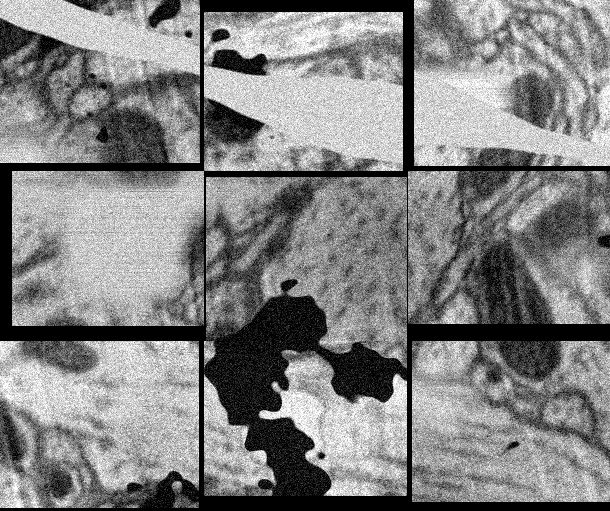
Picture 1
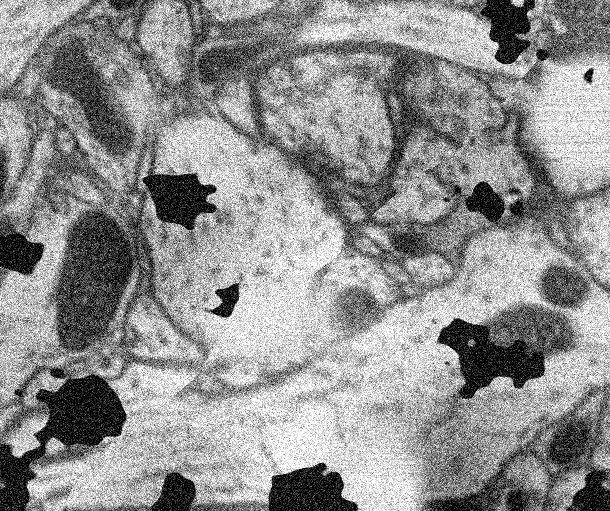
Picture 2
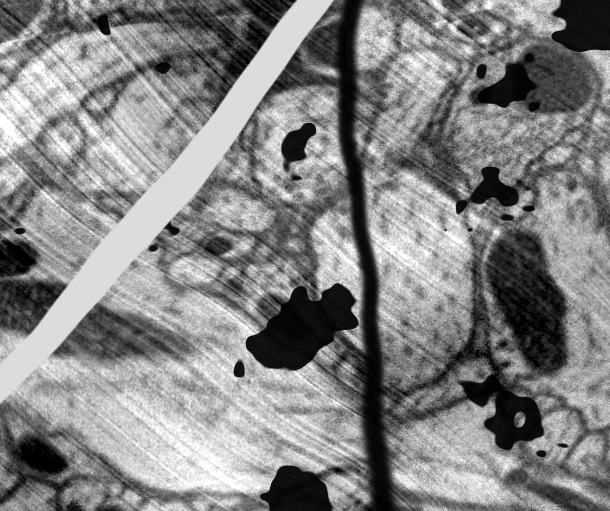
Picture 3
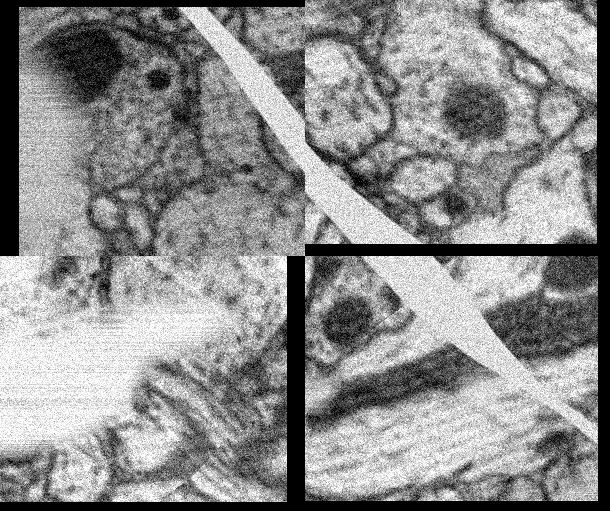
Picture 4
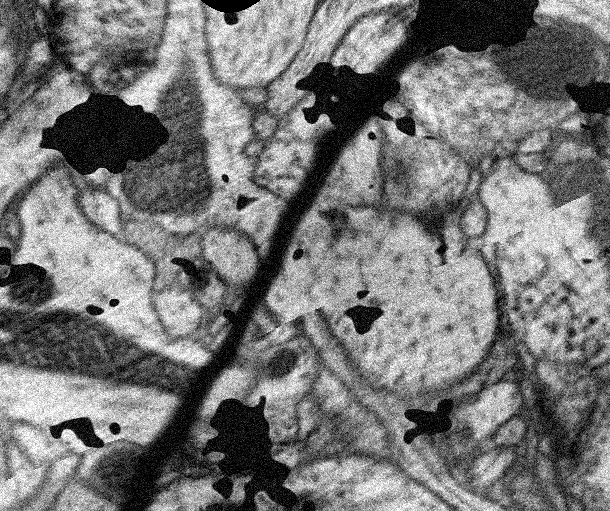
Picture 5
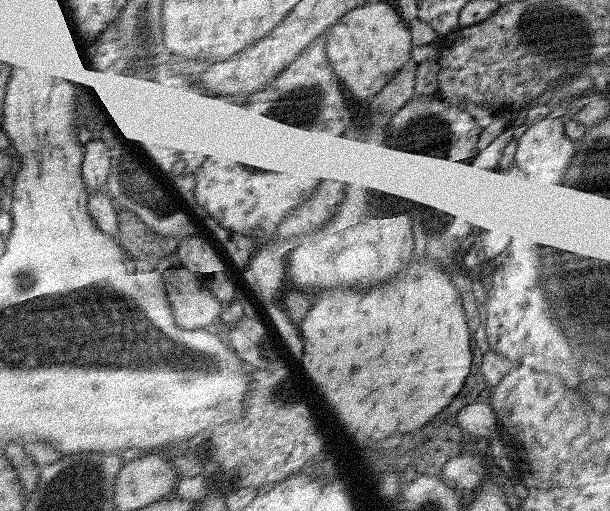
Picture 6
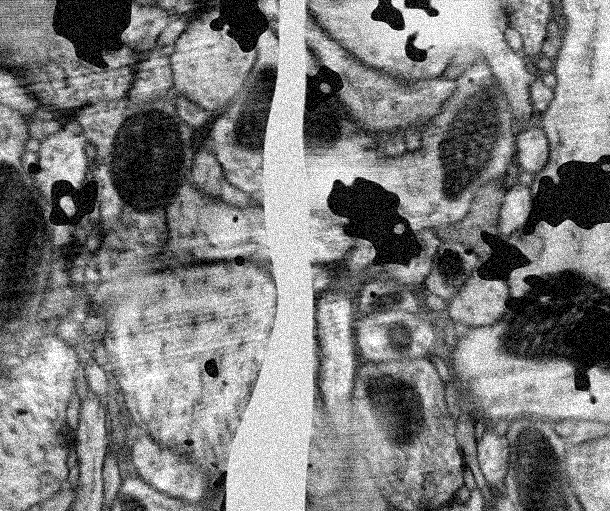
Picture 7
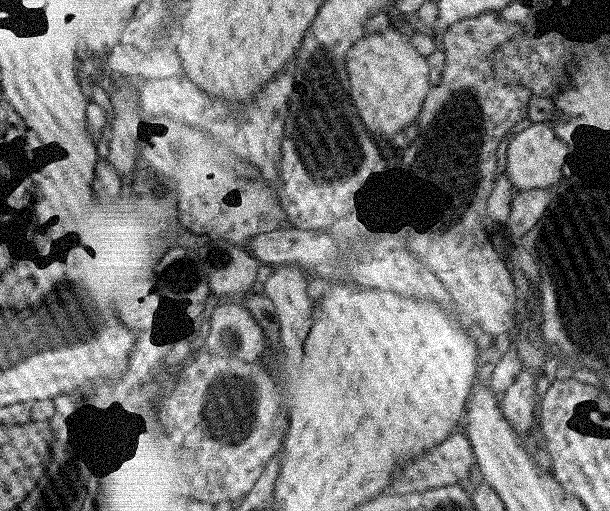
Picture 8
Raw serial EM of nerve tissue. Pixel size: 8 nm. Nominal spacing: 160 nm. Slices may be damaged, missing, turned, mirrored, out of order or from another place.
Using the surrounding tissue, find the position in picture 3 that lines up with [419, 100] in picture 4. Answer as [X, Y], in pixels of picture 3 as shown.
[230, 157]

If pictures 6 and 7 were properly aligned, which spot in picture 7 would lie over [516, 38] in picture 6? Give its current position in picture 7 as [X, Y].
[64, 57]

